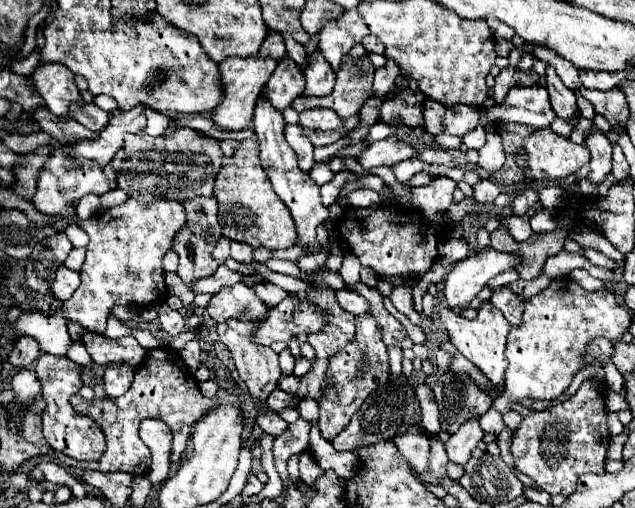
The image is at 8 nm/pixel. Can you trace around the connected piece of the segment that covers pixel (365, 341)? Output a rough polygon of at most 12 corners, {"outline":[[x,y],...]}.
{"outline":[[372,314],[330,358],[318,426],[334,440],[366,394],[388,382],[388,350]]}

